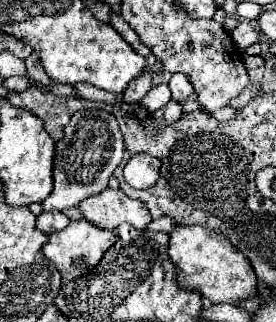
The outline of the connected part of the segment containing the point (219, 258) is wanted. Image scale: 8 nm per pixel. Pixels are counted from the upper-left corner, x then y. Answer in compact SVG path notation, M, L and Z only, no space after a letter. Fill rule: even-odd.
M175 227L169 239L169 259L179 267L179 283L187 289L199 289L203 297L213 303L239 305L249 295L257 293L257 275L249 265L249 259L233 249L233 245L205 227Z

